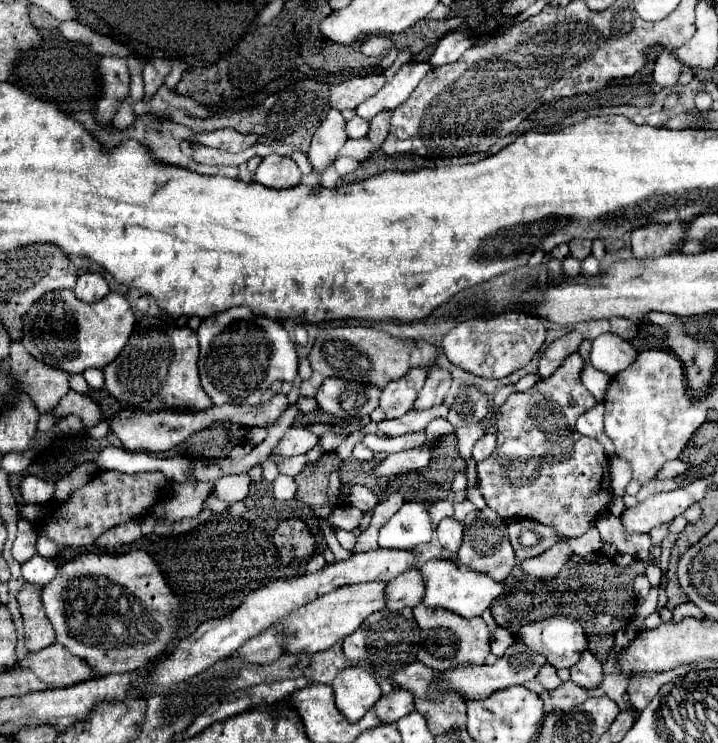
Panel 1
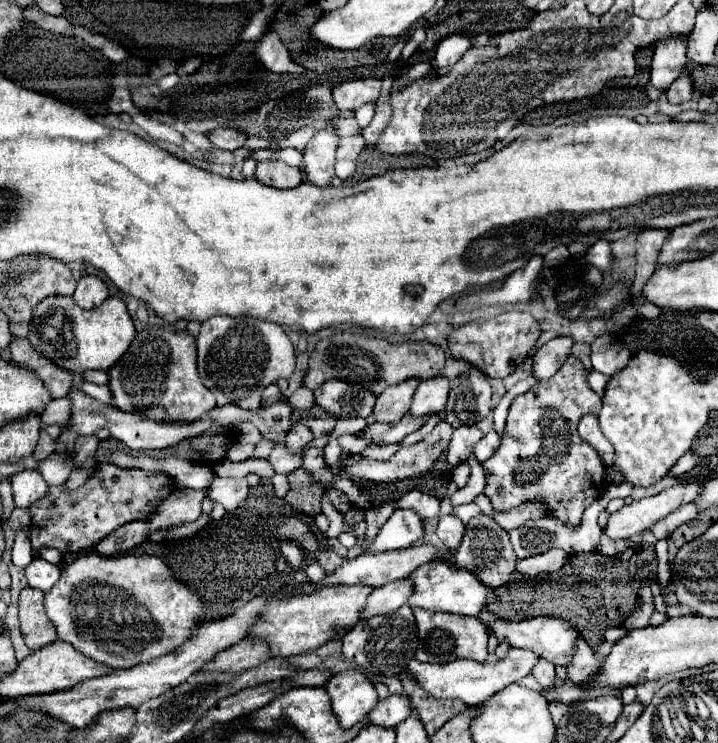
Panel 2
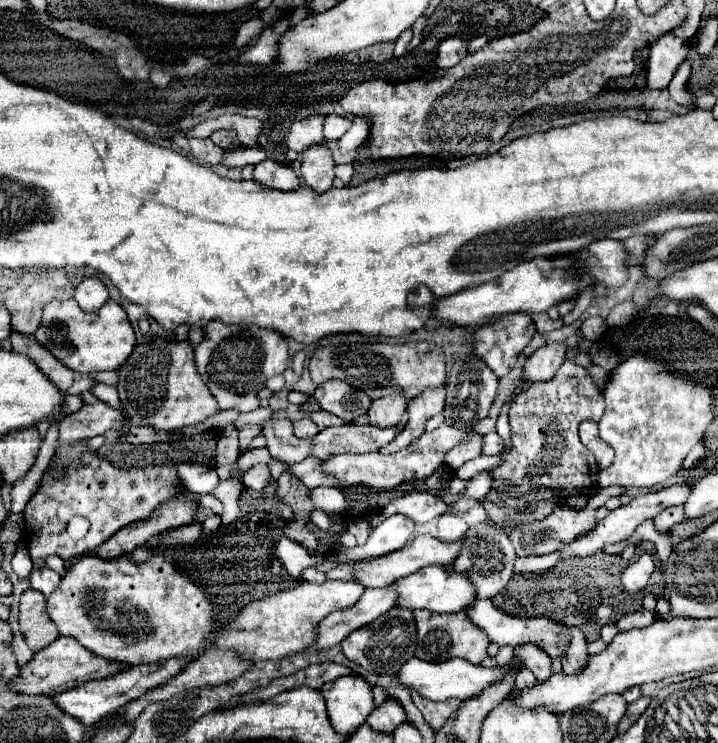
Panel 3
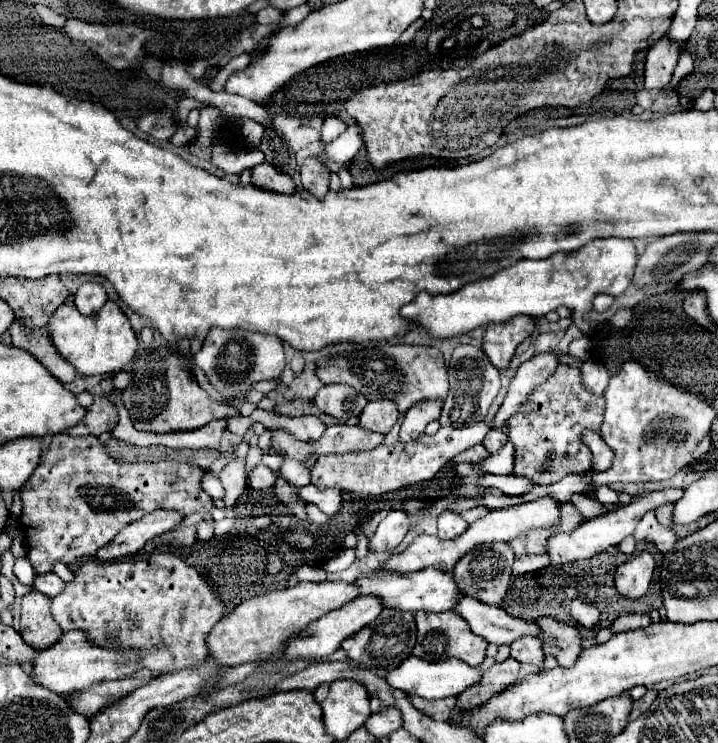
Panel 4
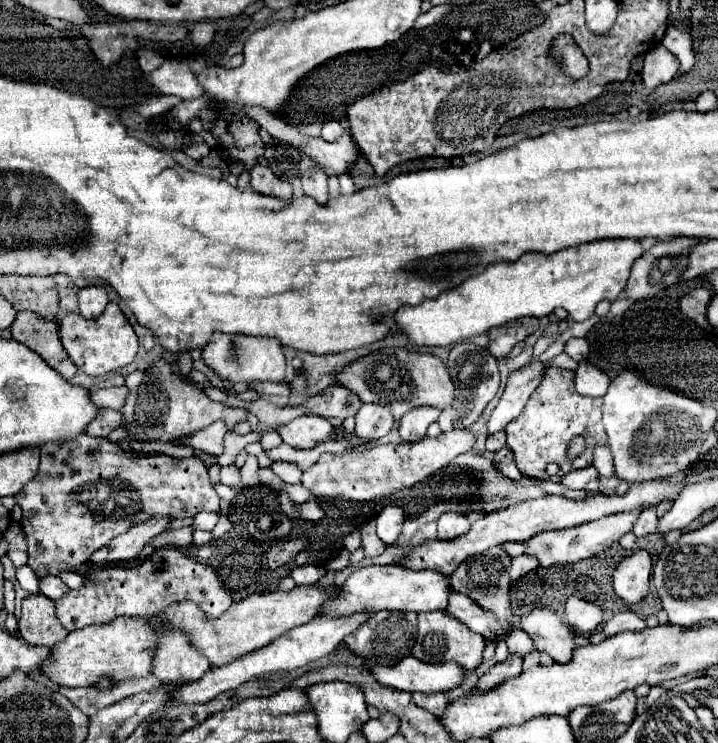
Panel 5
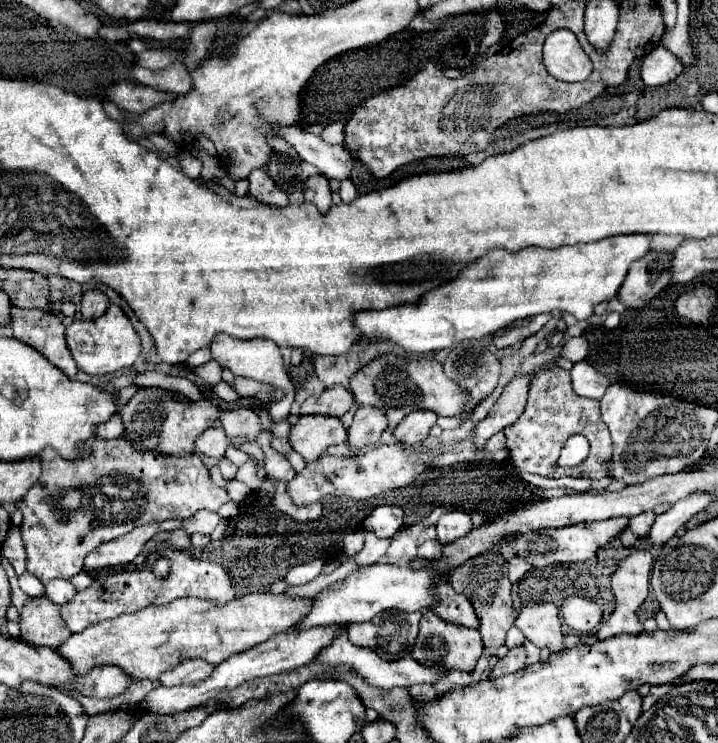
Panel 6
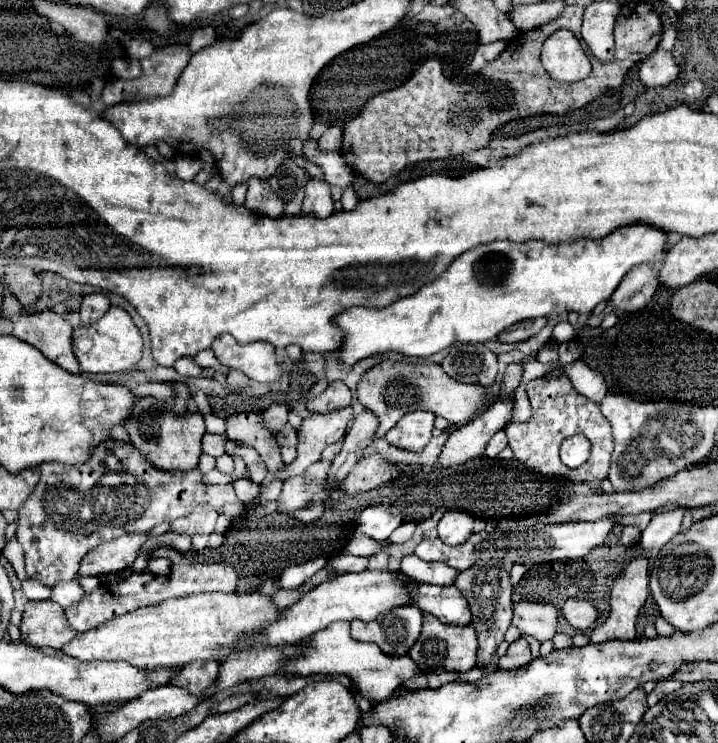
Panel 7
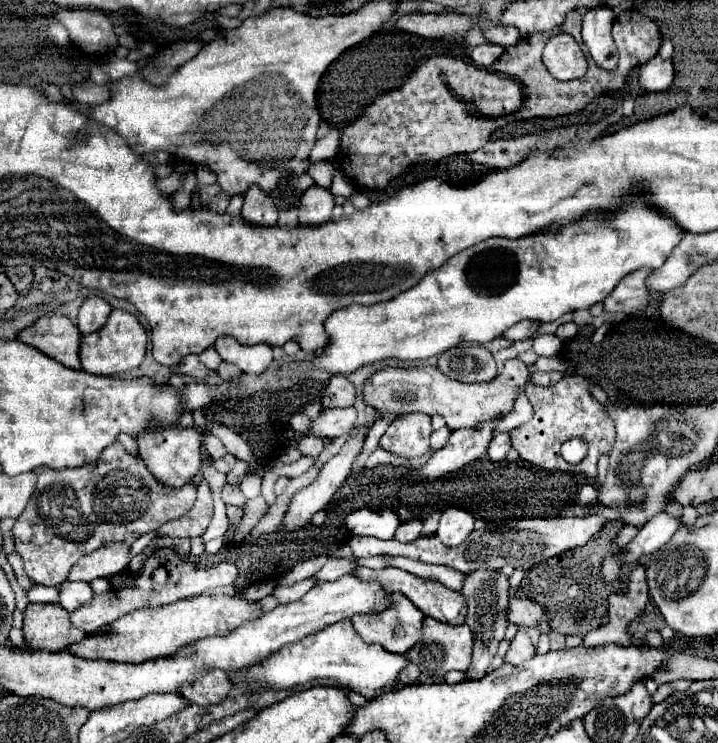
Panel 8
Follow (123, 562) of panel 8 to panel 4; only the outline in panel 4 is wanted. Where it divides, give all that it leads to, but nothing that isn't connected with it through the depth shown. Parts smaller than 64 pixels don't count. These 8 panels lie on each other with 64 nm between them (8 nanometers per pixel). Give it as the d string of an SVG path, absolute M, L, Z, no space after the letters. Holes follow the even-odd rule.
M164 510L150 512L144 518L128 524L128 528L124 528L124 532L116 534L104 548L100 548L100 552L96 552L94 558L100 562L114 562L118 558L120 560L130 558L138 554L148 540L160 536L162 532L176 528L180 520L182 516L176 512L164 512Z

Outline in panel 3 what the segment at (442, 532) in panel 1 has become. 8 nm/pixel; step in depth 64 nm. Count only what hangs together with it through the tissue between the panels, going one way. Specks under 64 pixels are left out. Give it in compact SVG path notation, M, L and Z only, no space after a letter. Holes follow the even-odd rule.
M442 514L438 518L438 538L444 542L458 540L468 530L468 524L458 514Z

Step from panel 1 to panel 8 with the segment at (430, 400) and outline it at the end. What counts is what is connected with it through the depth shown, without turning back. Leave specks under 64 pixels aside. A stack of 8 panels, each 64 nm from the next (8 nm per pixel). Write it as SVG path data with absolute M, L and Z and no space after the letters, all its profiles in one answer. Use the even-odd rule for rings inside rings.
M424 414L398 416L380 438L380 448L400 458L408 460L420 458L430 450L428 442L430 434L432 434L430 416Z

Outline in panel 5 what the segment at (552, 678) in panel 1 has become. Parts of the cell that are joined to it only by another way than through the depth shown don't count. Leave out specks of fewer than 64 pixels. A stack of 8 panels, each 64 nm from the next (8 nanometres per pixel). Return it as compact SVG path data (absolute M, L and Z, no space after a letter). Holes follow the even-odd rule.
M514 630L514 632L508 632L508 638L506 638L506 644L508 644L508 650L514 652L514 654L520 654L520 656L526 656L530 650L532 650L532 640L526 632L522 630Z

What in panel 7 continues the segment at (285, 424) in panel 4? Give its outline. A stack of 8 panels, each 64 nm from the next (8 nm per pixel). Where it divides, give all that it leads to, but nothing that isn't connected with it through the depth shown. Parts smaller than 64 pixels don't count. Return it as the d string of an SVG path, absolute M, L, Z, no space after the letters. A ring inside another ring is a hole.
M342 408L342 410L332 410L328 414L308 414L298 430L298 456L292 464L286 464L278 472L269 472L261 483L261 486L267 486L276 478L290 478L296 474L302 474L304 468L320 460L322 448L340 442L344 438L344 430L348 424L354 420L354 410Z

